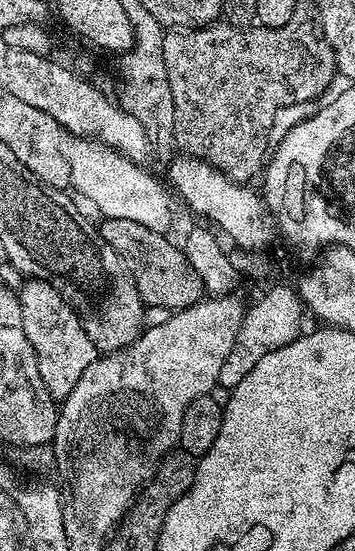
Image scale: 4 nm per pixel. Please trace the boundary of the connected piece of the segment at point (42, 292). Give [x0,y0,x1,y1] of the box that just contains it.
[19,278,97,402]

